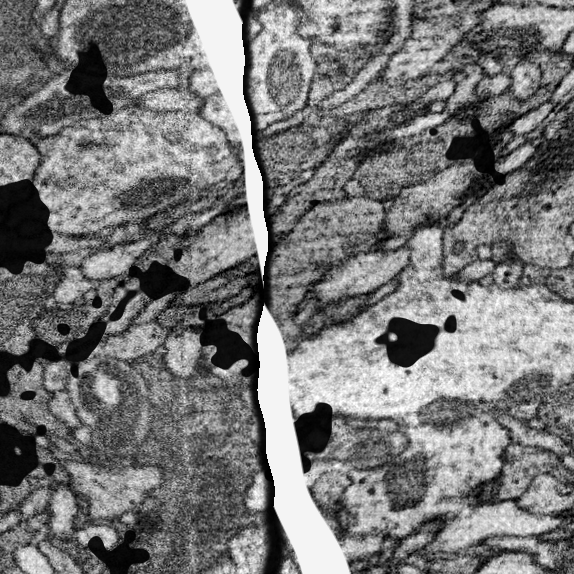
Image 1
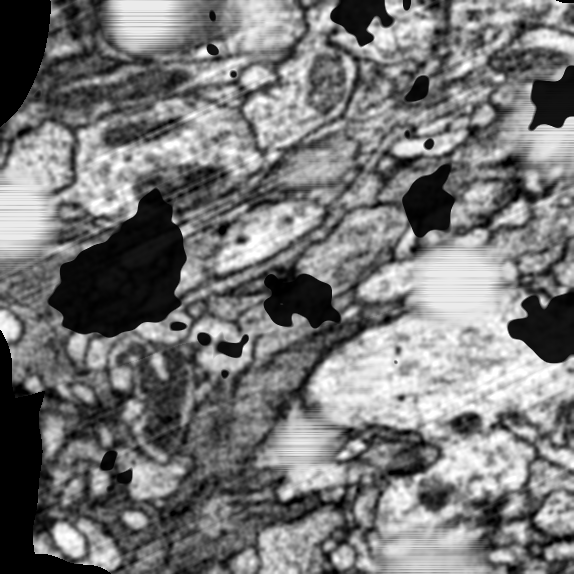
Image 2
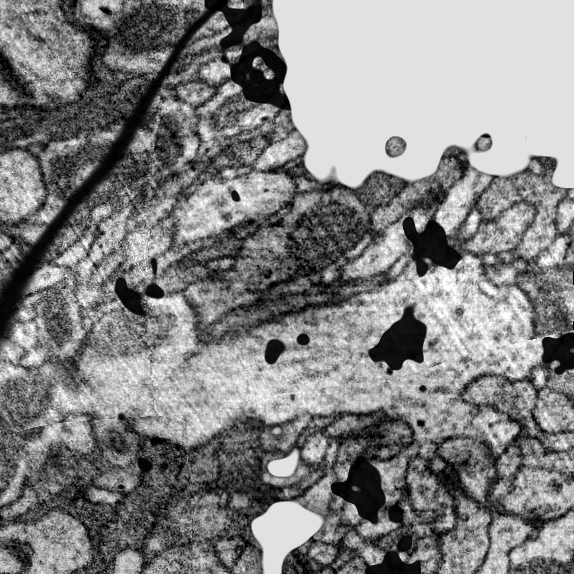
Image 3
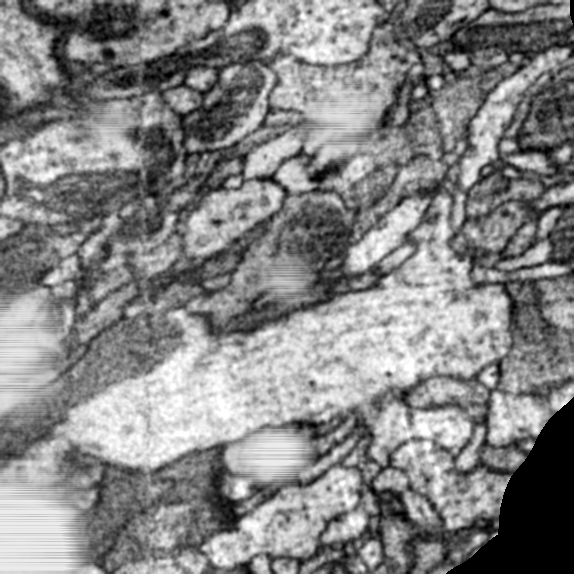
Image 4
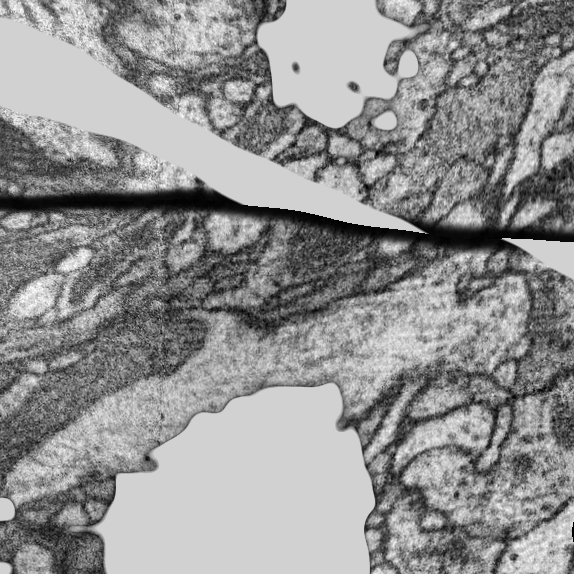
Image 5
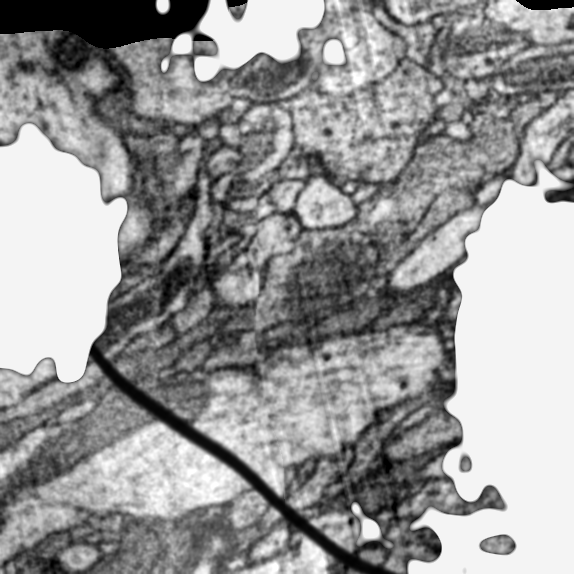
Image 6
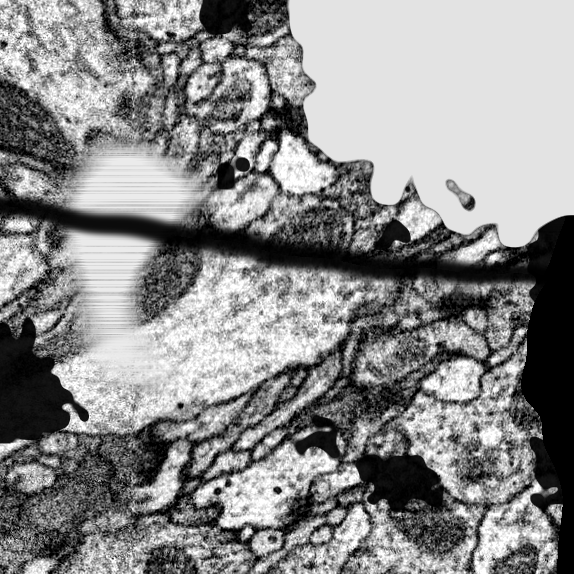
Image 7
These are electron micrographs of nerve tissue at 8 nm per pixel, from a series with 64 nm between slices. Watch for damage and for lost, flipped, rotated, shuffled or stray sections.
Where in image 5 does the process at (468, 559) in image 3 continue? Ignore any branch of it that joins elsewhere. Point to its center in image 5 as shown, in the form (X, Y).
(433, 521)

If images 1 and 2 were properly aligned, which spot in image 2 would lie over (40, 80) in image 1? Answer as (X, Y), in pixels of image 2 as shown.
(83, 66)

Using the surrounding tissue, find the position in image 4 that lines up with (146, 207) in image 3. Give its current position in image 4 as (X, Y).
(140, 227)

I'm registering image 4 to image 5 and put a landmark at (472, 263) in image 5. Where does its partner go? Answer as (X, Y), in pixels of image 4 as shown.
(454, 269)

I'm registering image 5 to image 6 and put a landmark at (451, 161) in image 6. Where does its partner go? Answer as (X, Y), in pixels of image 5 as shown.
(470, 119)

